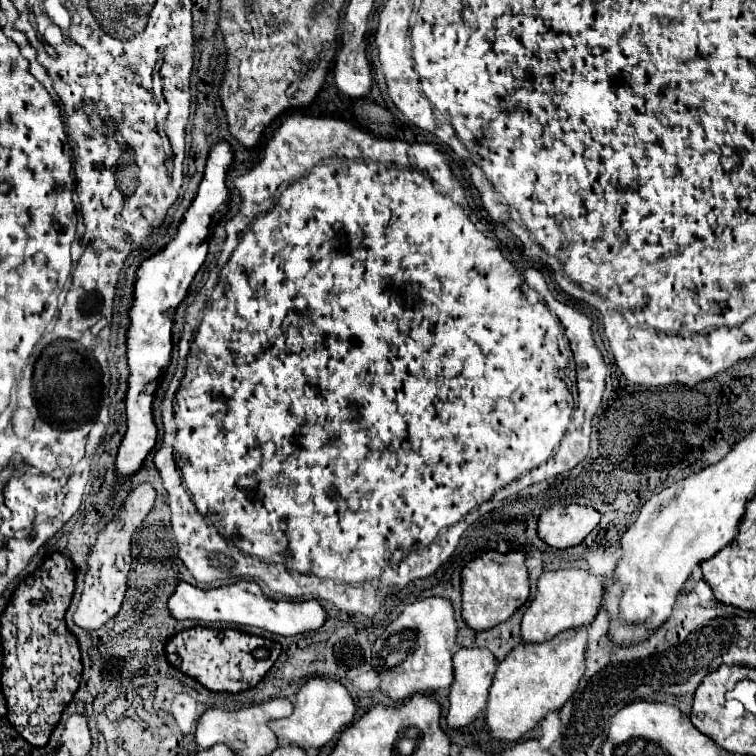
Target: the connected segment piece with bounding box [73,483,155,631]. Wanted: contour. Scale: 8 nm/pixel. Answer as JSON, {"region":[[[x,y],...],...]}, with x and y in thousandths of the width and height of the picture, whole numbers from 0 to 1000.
{"region":[[[197,639],[181,642],[168,655],[165,668],[157,676],[155,687],[147,689],[128,708],[128,718],[118,731],[118,753],[112,758],[112,779],[107,784],[104,803],[97,813],[97,819],[104,829],[123,835],[155,813],[155,808],[163,798],[163,787],[168,782],[168,761],[173,753],[173,708],[189,692],[189,687],[197,681],[197,676],[202,673],[202,665],[205,665],[205,647]]]}

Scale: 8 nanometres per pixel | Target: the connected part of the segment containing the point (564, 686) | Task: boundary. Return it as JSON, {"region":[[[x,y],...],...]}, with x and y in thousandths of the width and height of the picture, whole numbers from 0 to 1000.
{"region":[[[750,832],[718,851],[687,851],[660,877],[647,911],[644,964],[657,983],[681,983],[697,972],[726,940],[737,940],[761,917],[774,890],[776,832]]]}

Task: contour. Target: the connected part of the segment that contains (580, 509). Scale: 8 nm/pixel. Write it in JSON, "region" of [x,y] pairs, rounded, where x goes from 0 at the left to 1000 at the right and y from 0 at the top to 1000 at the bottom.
{"region":[[[734,668],[713,681],[713,710],[737,726],[766,721],[792,692],[792,679],[774,668]]]}

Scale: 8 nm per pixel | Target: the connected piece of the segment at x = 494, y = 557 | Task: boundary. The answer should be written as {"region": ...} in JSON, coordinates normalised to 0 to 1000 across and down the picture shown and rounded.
{"region":[[[676,726],[673,731],[647,729],[615,747],[612,758],[612,819],[628,835],[652,832],[671,821],[700,792],[700,755],[694,750],[694,729]]]}

